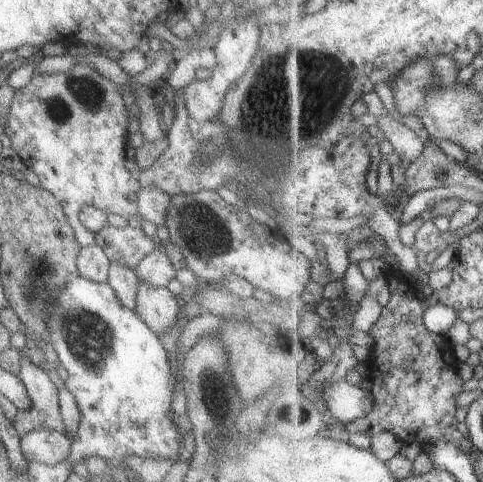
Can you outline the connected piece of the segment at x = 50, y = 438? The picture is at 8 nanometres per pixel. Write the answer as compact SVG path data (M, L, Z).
M35 429L19 436L20 451L26 461L54 465L69 456L71 441L63 433Z

